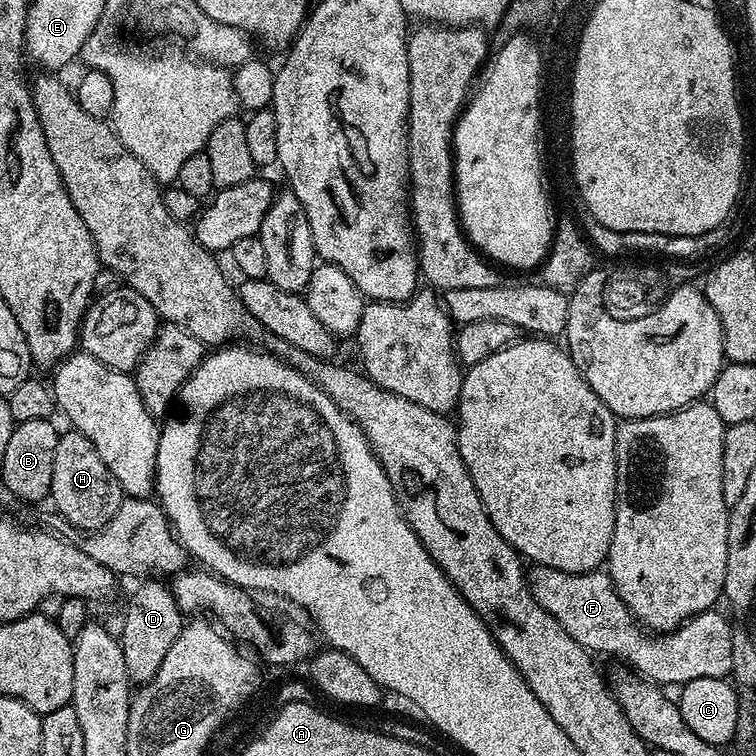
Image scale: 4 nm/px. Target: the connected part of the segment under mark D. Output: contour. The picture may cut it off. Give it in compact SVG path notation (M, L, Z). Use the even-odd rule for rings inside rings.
M148 578L132 596L132 601L124 608L124 625L118 631L118 639L122 646L122 658L126 658L128 679L133 685L147 684L158 674L158 666L166 659L170 646L174 646L174 638L186 623L185 613L180 611L171 587L156 578Z

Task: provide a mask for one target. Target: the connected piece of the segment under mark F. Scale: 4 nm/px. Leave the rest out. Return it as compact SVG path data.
M532 564L526 572L526 583L530 594L534 594L534 602L538 602L550 618L558 618L558 626L562 626L574 642L593 654L613 656L616 662L653 684L682 686L694 678L727 677L732 671L730 650L734 628L717 610L698 614L672 632L653 634L632 615L626 602L622 602L607 571L563 572Z

